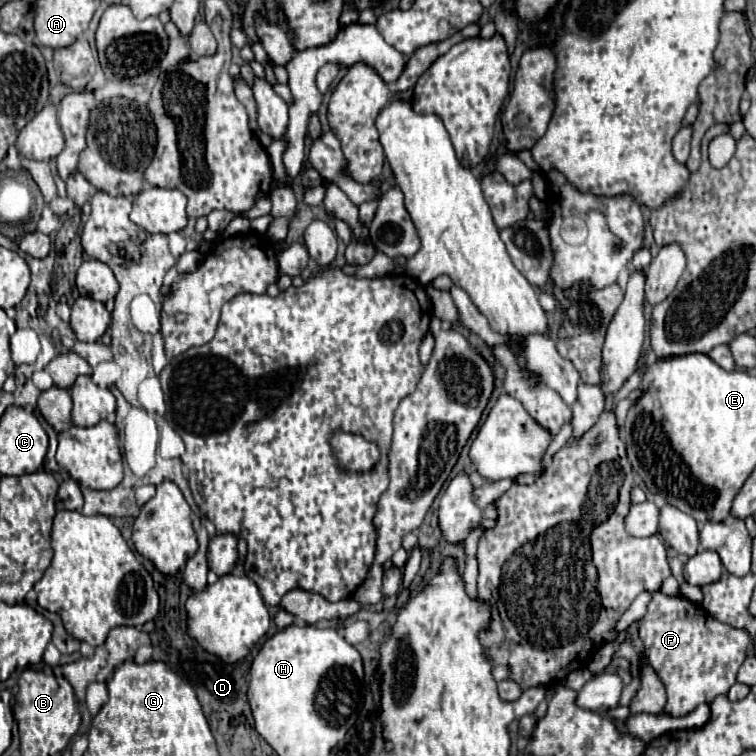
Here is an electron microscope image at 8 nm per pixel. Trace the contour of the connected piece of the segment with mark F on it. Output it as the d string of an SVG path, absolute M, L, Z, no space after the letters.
M655 593L647 605L647 613L639 625L639 637L645 645L645 657L661 677L667 689L665 713L671 717L683 717L691 713L701 703L711 703L717 695L727 695L731 685L735 683L737 669L745 661L745 651L749 645L749 633L745 629L735 629L727 623L711 617L701 605L689 601L683 595L663 595Z

